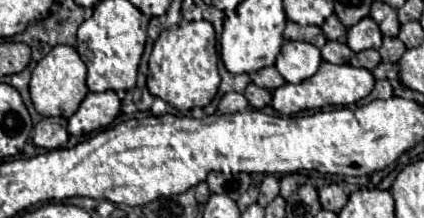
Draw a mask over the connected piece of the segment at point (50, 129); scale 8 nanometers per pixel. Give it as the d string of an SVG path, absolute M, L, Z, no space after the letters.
M63 117L41 119L33 133L33 143L37 147L45 147L45 149L57 149L57 147L65 145L67 139L69 139L67 119L63 119Z

